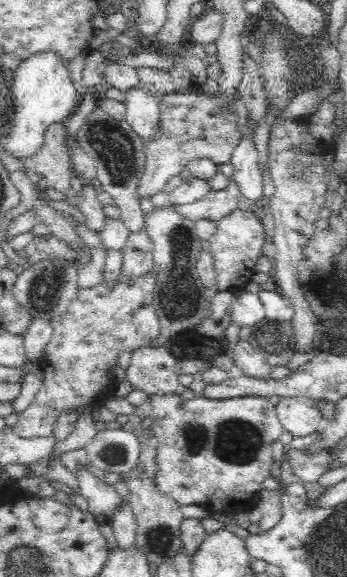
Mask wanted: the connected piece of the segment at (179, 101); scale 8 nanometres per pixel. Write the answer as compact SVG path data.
M200 86L190 92L162 95L159 101L158 134L145 143L146 164L144 176L138 182L137 198L148 198L162 191L173 176L180 175L183 168L194 159L210 159L217 165L231 162L234 148L240 142L235 112L223 114L213 94L204 94Z

